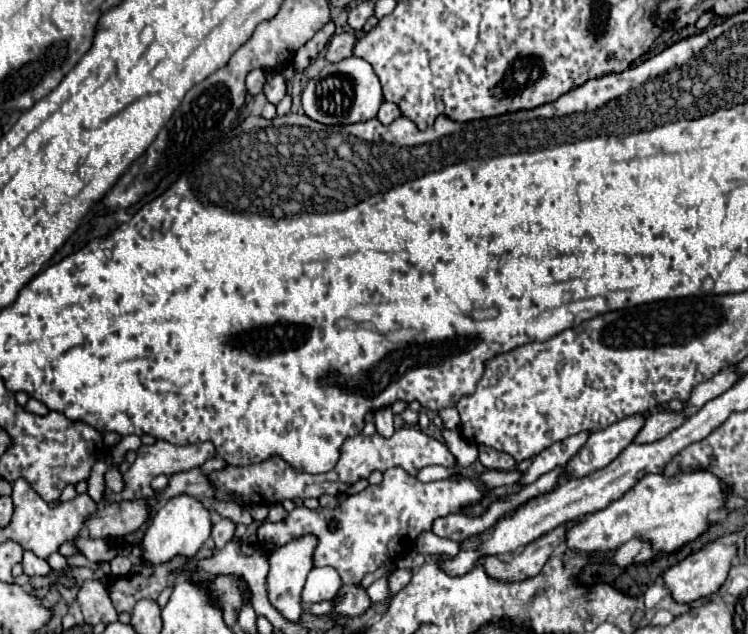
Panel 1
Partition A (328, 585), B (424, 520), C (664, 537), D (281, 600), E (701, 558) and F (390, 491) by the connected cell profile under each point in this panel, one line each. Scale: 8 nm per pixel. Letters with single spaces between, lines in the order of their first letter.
A
B F
C
D
E

